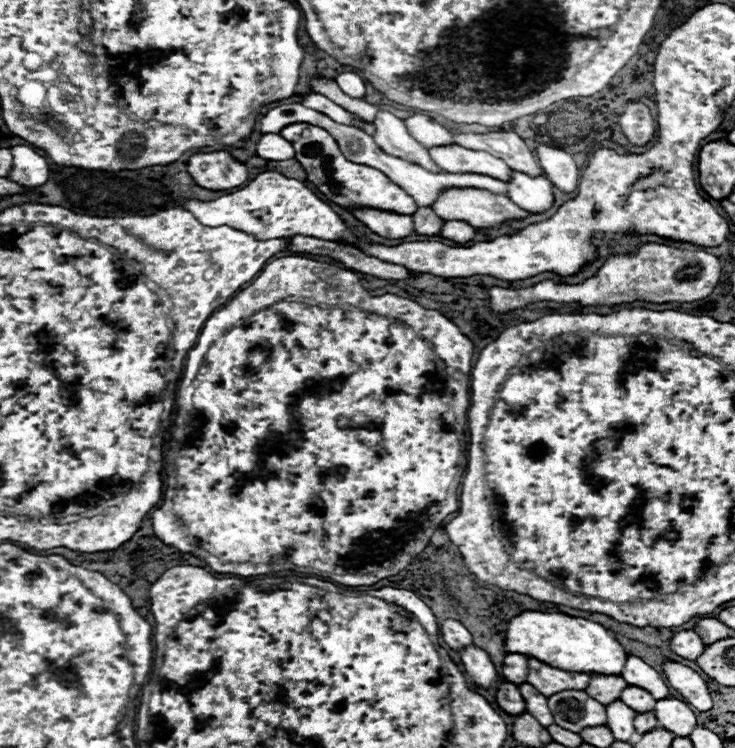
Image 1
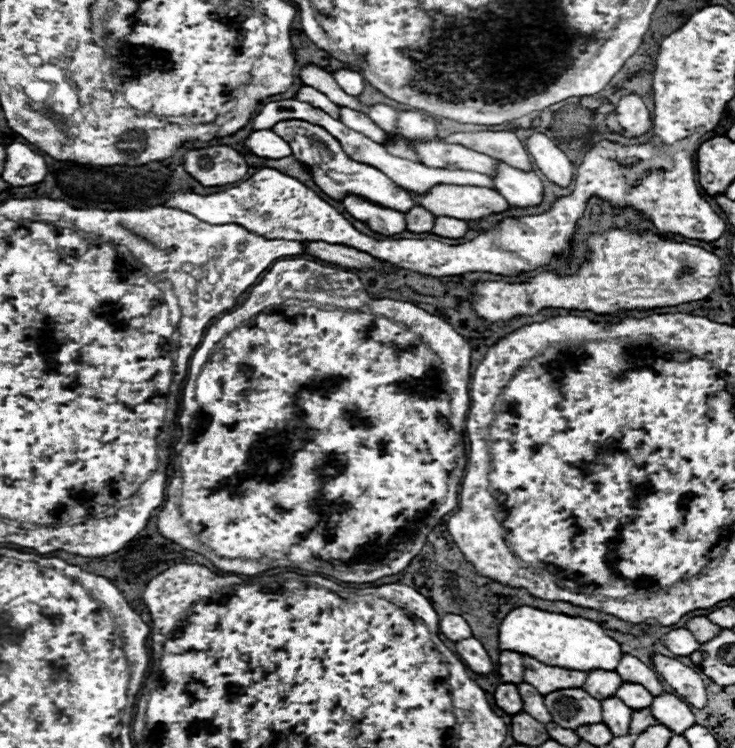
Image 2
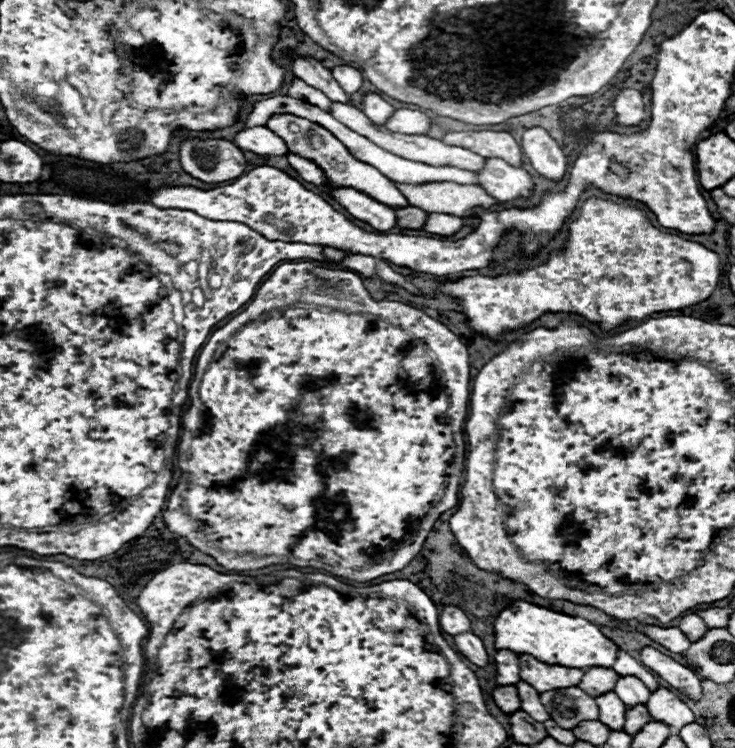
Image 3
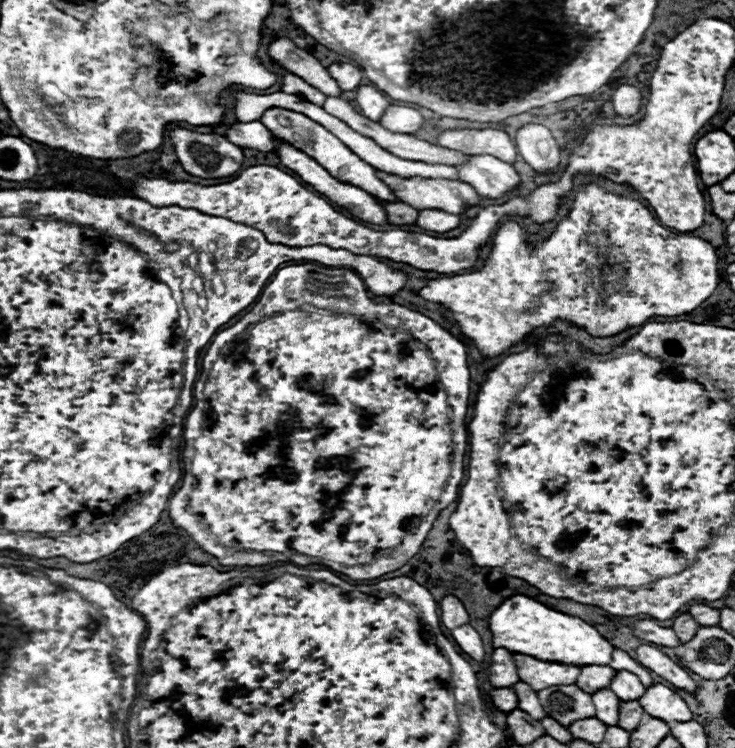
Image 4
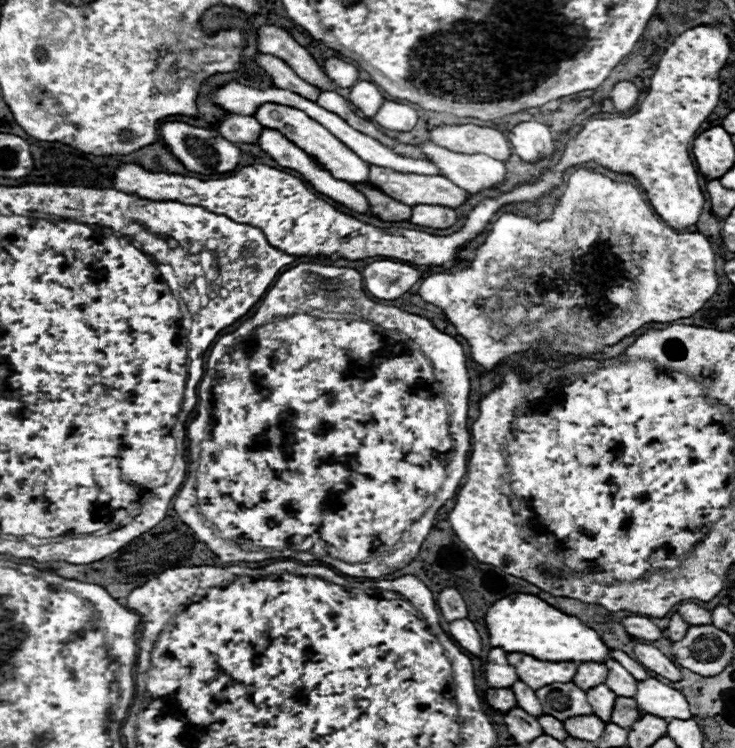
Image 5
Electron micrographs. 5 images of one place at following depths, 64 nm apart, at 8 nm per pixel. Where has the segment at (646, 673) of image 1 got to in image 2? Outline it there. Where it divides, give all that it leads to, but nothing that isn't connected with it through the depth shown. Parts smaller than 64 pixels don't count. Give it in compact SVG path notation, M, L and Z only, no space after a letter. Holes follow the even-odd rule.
M622 654L622 660L616 666L616 672L628 682L642 682L642 686L646 686L646 690L650 690L650 694L654 696L662 694L664 690L662 684L658 682L658 674L644 662L640 662L636 656ZM652 654L652 666L692 706L706 704L706 686L698 672L694 672L692 668L684 666L682 662L662 656L662 654Z

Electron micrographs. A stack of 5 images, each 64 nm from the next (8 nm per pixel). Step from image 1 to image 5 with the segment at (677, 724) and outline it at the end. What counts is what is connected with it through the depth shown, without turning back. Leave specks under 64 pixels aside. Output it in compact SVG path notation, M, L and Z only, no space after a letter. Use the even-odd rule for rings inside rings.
M656 678L640 680L634 700L648 714L654 714L664 720L672 720L672 718L690 720L692 718L686 696L680 690L658 682Z

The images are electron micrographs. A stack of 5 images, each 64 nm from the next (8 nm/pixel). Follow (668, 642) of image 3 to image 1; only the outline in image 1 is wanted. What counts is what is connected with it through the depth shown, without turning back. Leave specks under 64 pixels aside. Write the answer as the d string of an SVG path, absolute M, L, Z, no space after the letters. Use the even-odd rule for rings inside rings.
M680 630L678 634L672 636L670 640L670 648L674 654L694 660L704 652L704 642L700 640L700 636L692 630Z

